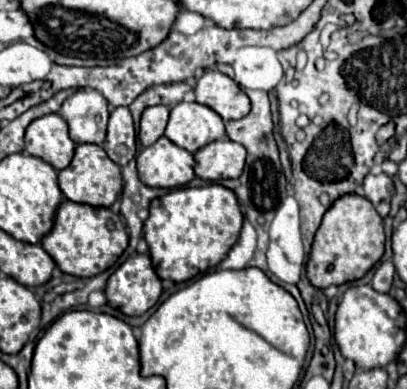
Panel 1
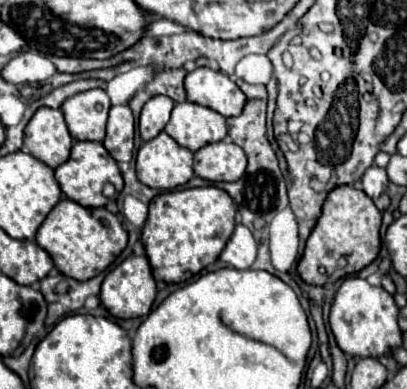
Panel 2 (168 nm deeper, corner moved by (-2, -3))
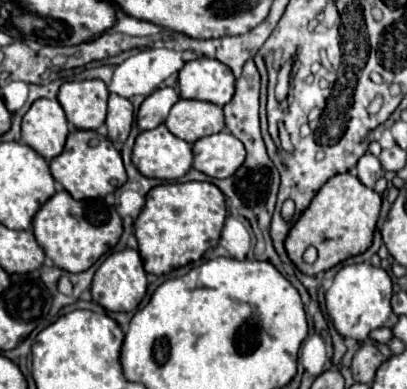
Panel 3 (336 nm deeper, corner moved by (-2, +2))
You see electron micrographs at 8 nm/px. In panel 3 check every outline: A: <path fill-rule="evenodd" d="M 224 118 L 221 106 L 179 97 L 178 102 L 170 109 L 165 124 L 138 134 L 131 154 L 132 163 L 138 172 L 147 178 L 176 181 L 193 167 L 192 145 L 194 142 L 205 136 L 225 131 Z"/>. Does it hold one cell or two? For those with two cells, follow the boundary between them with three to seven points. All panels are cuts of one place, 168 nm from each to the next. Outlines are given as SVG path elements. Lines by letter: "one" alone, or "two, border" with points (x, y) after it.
A: two, border (164, 125), (176, 136), (184, 139), (191, 145)

